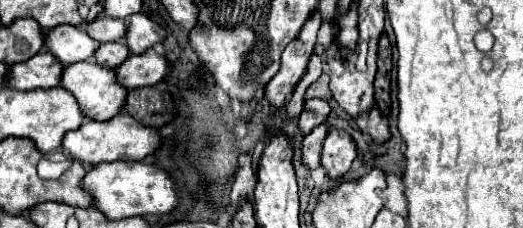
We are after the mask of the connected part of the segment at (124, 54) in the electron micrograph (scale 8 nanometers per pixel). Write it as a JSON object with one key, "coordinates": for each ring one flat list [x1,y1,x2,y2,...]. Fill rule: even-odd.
{"coordinates":[[106,42,100,44,100,50,96,50,96,64,104,68,114,68,122,64,130,56,130,50,124,42]]}

